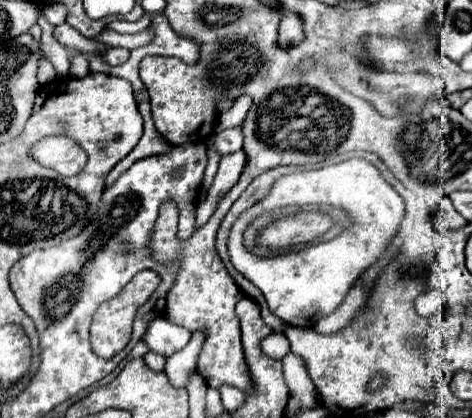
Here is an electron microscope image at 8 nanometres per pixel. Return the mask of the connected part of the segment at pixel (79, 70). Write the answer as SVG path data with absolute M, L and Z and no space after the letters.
M75 55L71 61L69 73L72 77L75 78L83 78L87 76L89 71L89 61L87 61L87 57L85 55Z

